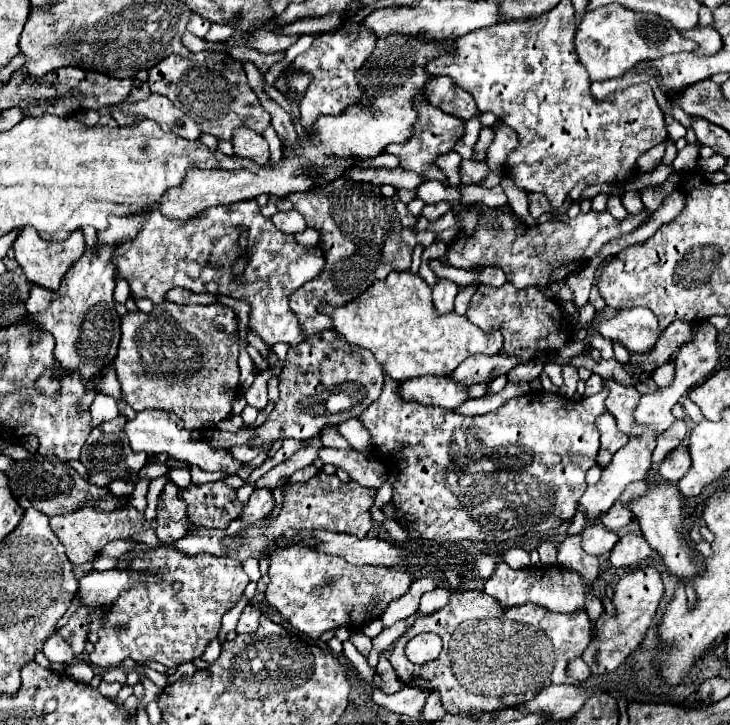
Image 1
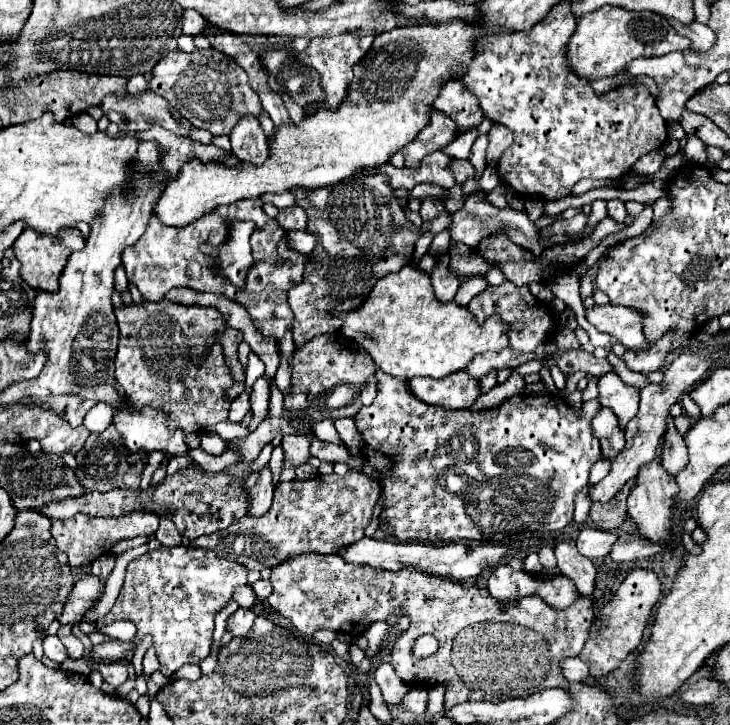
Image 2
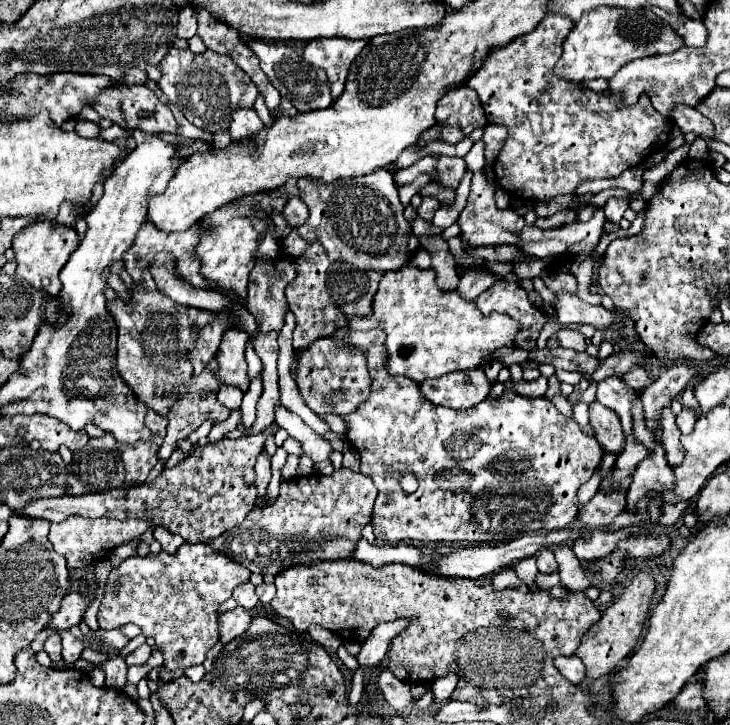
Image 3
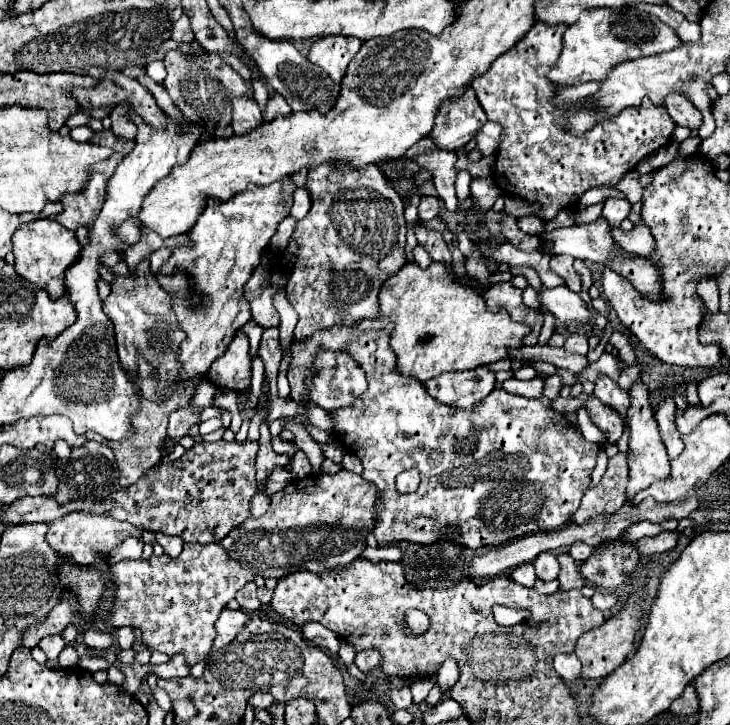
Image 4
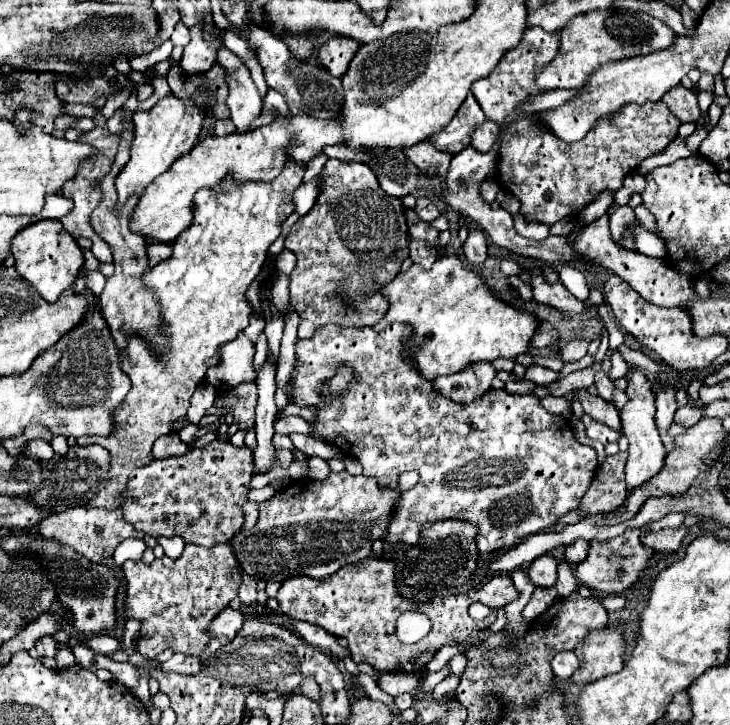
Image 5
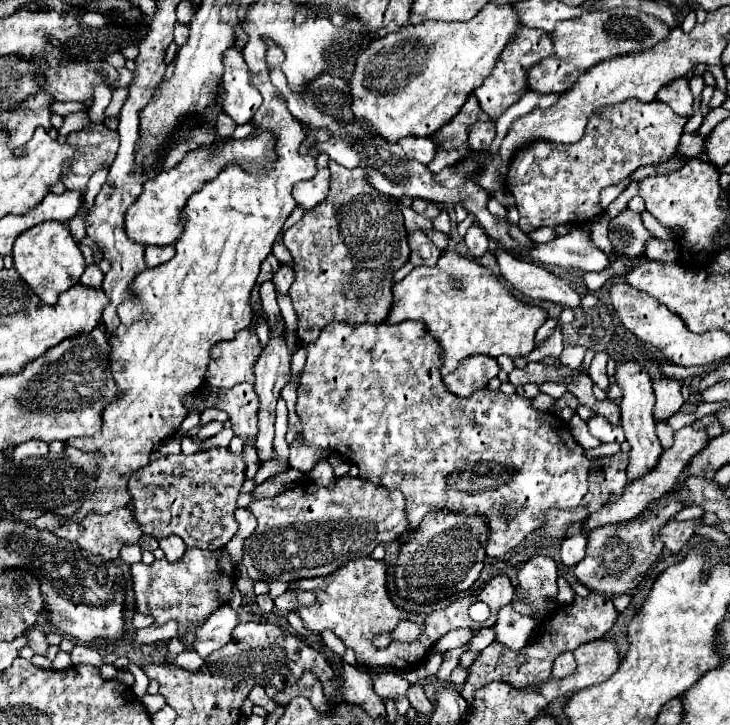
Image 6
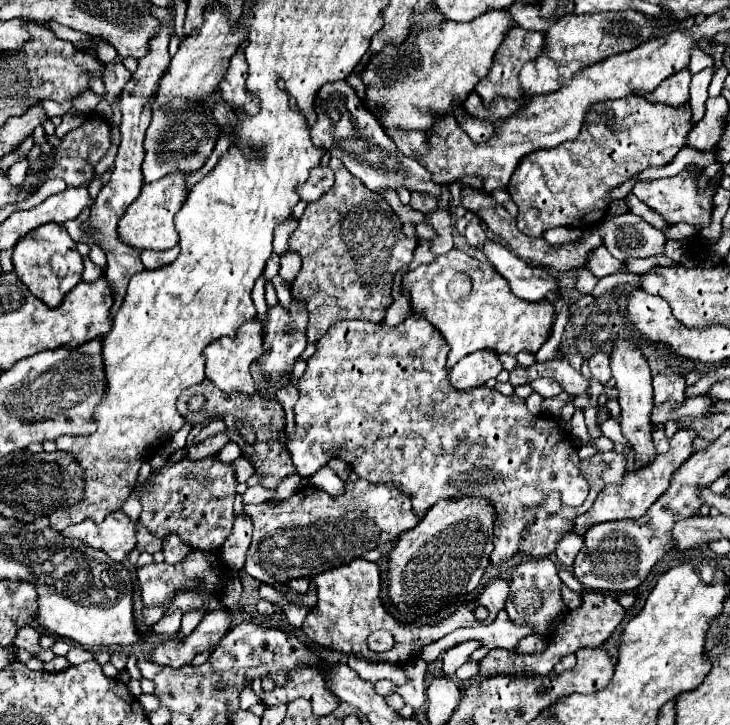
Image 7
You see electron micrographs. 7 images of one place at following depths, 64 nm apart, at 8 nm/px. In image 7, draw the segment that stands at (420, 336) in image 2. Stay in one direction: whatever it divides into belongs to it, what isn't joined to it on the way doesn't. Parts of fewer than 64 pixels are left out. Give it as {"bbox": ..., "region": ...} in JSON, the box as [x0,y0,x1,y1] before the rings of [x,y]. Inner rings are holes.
{"bbox":[404,248,554,368],"region":[[[452,248],[448,254],[438,256],[434,264],[418,266],[412,272],[404,274],[404,284],[412,296],[410,310],[412,314],[420,314],[434,324],[436,330],[442,332],[446,342],[450,344],[448,368],[452,368],[460,358],[476,352],[476,350],[496,350],[498,354],[516,356],[522,350],[536,354],[540,346],[550,338],[554,324],[554,304],[548,300],[540,302],[524,302],[512,296],[508,282],[500,276],[492,264],[480,262],[462,250]],[[454,274],[468,274],[472,278],[472,290],[468,296],[456,300],[450,296],[448,286]]]}

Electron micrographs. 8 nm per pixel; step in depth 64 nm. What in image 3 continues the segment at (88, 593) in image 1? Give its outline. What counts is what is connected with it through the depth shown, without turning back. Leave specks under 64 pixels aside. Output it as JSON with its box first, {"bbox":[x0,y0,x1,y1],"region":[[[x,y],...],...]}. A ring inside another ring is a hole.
{"bbox":[48,592,86,632],"region":[[[72,592],[68,594],[62,604],[60,604],[60,610],[56,612],[56,616],[52,616],[48,628],[50,630],[56,630],[56,632],[62,632],[62,630],[68,630],[70,626],[76,626],[80,624],[82,620],[82,614],[86,610],[86,596],[82,592]]]}

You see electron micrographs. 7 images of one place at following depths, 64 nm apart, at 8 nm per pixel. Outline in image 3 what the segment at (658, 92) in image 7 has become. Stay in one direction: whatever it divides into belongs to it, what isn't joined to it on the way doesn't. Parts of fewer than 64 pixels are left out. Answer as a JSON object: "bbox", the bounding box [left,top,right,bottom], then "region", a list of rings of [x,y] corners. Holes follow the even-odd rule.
{"bbox":[672,104,714,140],"region":[[[678,104],[672,108],[672,120],[682,132],[692,132],[696,136],[704,136],[706,140],[714,140],[712,122],[696,112],[696,108],[688,108],[686,104]]]}

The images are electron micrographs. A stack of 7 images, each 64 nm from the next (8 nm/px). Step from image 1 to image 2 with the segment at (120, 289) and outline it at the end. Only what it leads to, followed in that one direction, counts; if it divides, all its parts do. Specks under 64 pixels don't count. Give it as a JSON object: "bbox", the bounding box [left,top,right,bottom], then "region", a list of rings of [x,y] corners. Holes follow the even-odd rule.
{"bbox":[114,265,128,294],"region":[[[119,265],[115,270],[115,287],[114,289],[122,294],[128,291],[128,279],[126,277],[125,269],[123,265]]]}

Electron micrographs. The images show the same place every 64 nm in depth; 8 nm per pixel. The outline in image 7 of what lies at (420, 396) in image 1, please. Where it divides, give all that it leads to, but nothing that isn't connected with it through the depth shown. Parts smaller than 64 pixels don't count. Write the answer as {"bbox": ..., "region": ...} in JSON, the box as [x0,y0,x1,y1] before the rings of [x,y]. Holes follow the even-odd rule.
{"bbox":[450,352,502,390],"region":[[[472,352],[472,356],[464,356],[464,360],[450,370],[450,382],[458,390],[470,390],[496,378],[500,372],[502,364],[496,352]]]}

